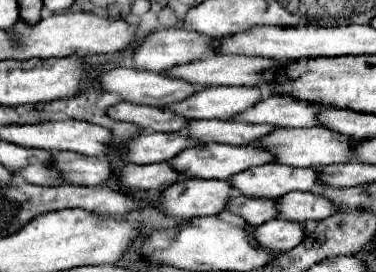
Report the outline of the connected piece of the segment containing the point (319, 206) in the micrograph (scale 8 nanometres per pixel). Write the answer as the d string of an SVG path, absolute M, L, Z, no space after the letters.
M291 191L289 195L277 199L277 209L281 219L305 223L327 219L329 215L333 215L333 211L337 211L337 205L331 203L331 199L325 199L323 195Z

